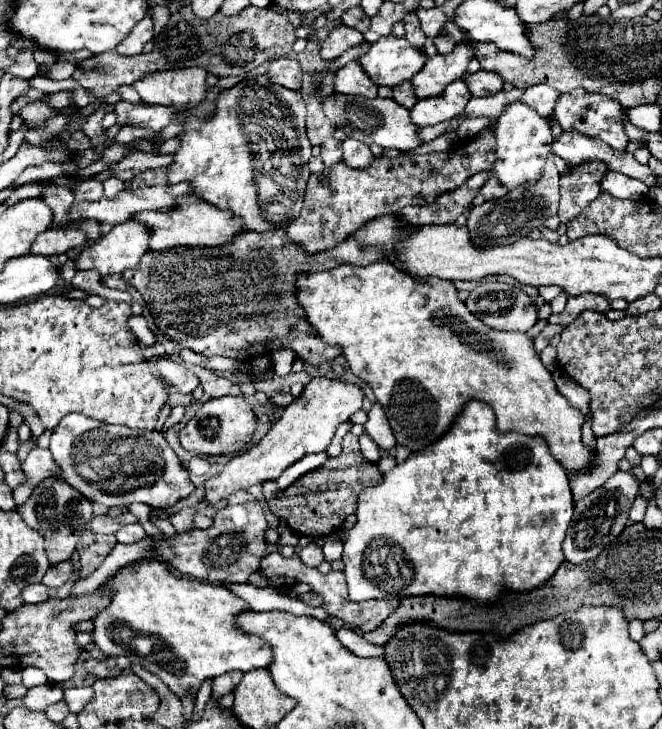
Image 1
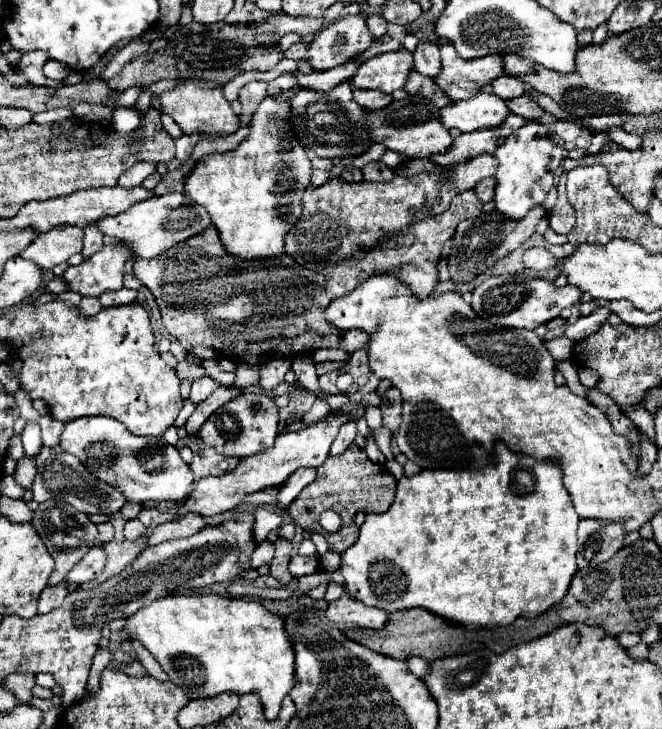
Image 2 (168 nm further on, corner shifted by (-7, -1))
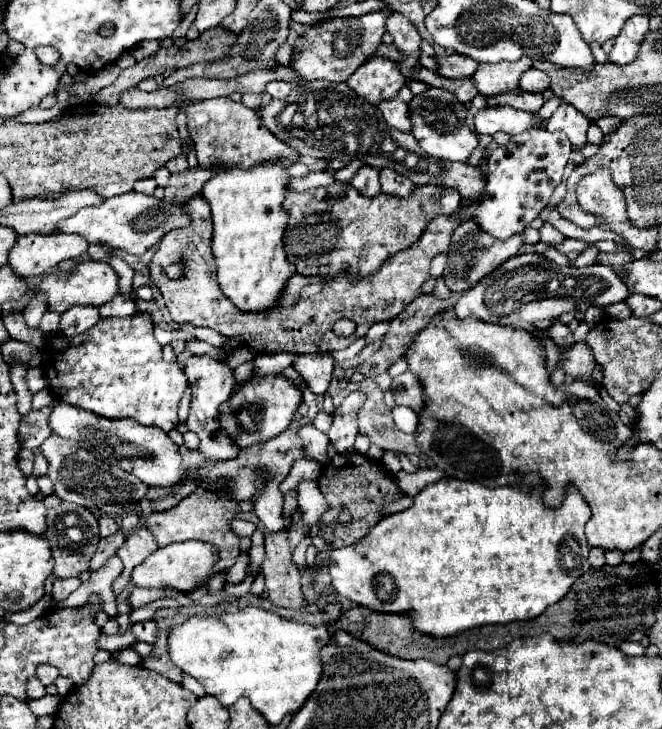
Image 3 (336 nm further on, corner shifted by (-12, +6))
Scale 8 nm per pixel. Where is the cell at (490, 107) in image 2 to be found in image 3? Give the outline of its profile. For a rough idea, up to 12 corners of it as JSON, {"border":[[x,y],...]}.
{"border":[[484,106],[474,116],[478,134],[520,134],[544,128],[536,114],[512,106]]}

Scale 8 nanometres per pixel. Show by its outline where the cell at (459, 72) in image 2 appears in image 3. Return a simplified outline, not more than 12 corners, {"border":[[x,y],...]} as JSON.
{"border":[[532,58],[478,64],[472,82],[492,96],[518,88],[520,72]]}

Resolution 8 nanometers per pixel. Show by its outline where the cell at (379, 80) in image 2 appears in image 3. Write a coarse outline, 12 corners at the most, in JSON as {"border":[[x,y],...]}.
{"border":[[364,62],[346,84],[368,102],[396,96],[406,84],[398,62]]}

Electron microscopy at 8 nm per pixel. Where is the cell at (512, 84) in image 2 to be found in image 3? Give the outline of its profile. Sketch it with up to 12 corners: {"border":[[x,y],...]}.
{"border":[[530,68],[520,76],[520,90],[544,92],[546,72]]}

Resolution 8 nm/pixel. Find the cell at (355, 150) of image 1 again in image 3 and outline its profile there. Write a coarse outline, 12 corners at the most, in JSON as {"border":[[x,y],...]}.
{"border":[[392,168],[380,170],[386,194],[408,196],[414,184]]}

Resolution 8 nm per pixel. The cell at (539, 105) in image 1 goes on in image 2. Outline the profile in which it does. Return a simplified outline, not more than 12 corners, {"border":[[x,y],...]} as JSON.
{"border":[[529,95],[507,101],[511,113],[539,119],[545,113]]}

